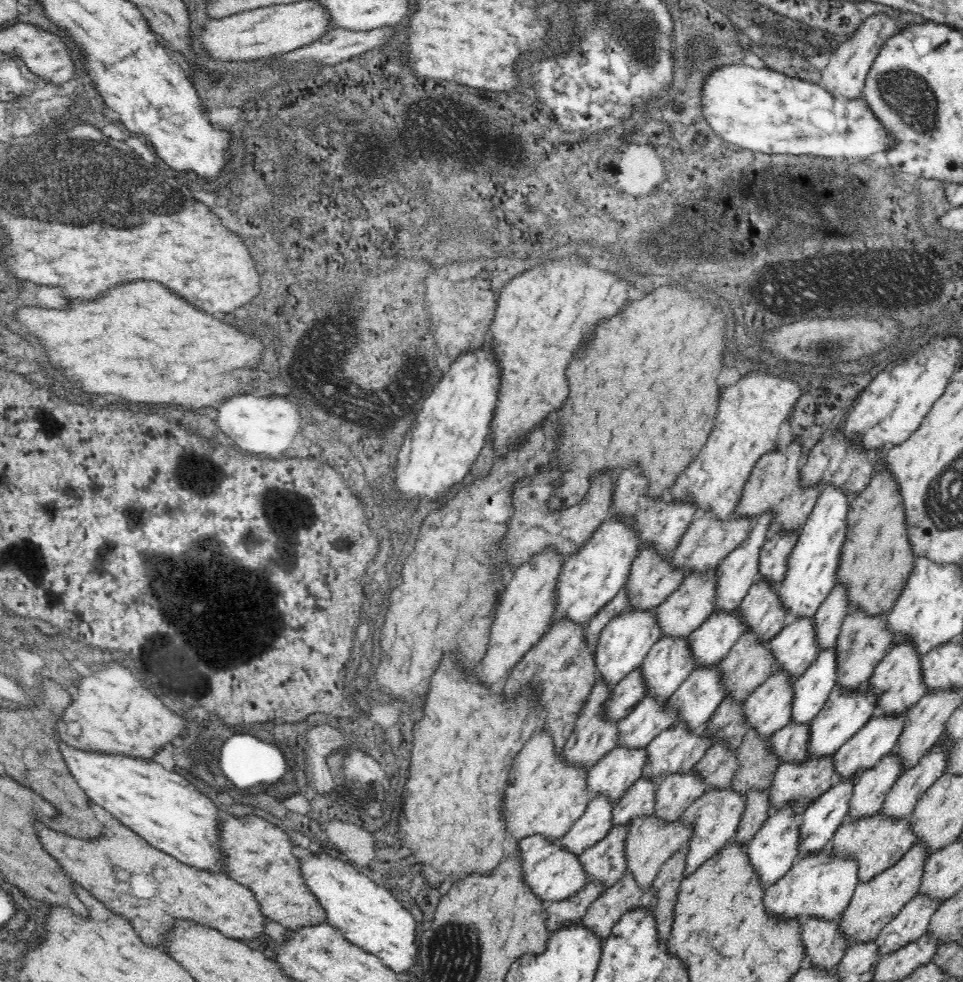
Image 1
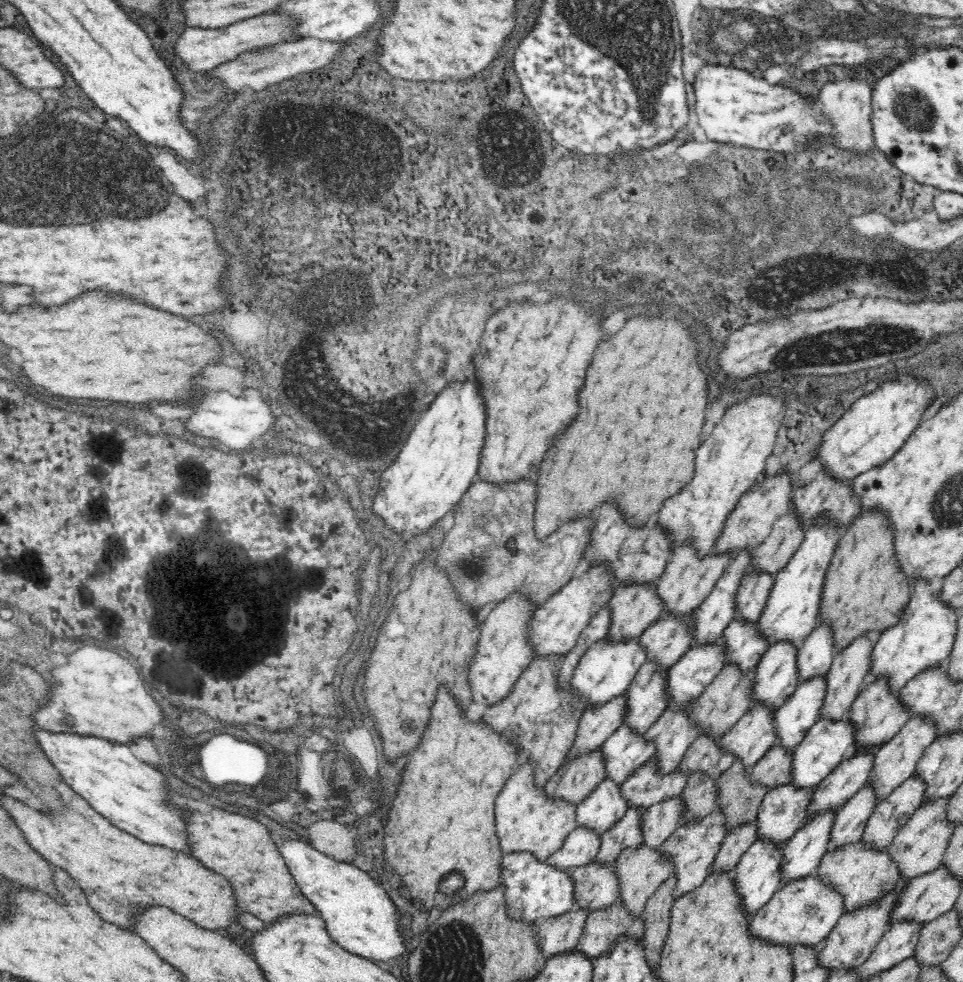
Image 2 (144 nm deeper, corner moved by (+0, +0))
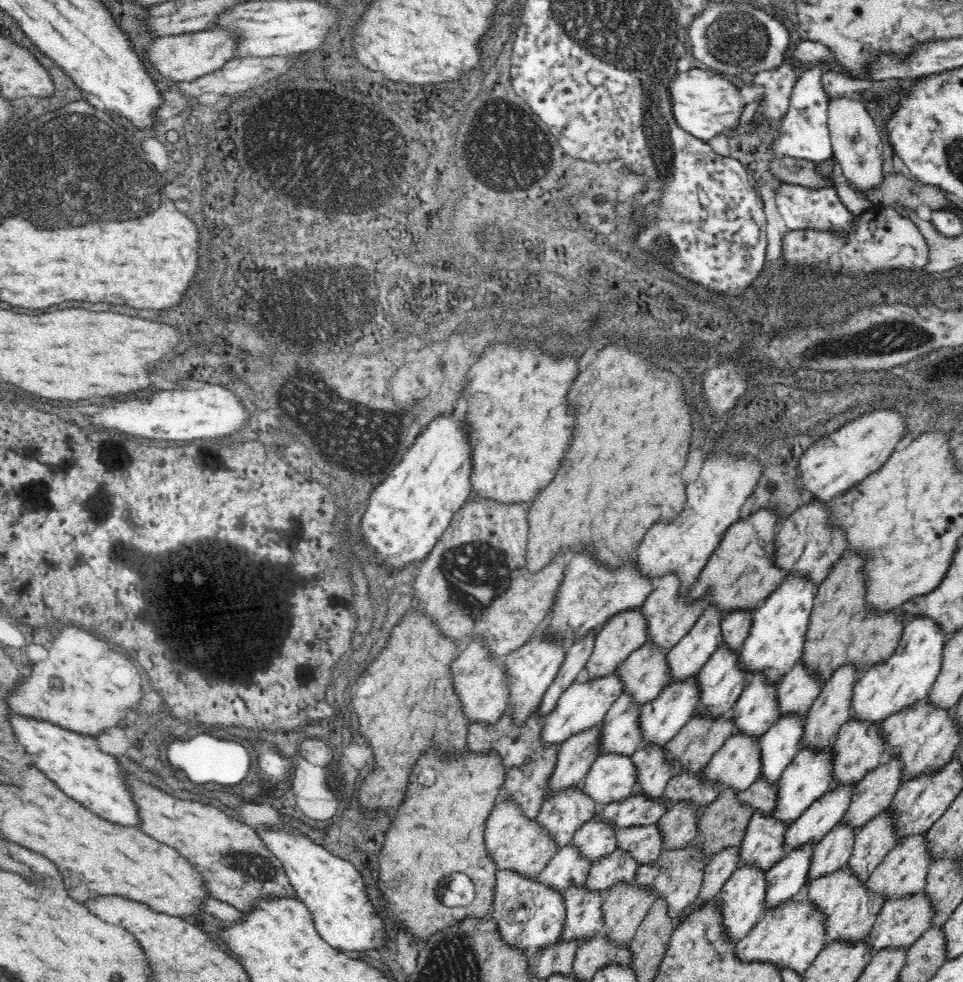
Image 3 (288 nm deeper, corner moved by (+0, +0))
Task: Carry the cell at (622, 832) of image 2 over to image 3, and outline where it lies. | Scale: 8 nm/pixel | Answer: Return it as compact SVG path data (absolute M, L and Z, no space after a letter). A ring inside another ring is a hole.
M616 846L612 852L600 856L590 870L588 890L590 892L606 892L616 880L630 880L636 876L640 862L630 854L630 850L622 850Z

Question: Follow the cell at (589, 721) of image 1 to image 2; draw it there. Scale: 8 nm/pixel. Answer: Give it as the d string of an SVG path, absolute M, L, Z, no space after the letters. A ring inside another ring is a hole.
M604 746L568 756L544 786L546 792L556 798L566 798L578 806L580 800L584 800L584 796L588 796L588 792L592 792L596 784L606 776L606 760L602 748Z

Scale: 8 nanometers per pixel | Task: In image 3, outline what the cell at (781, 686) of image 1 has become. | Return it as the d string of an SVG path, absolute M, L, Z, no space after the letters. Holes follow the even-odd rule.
M736 730L712 756L704 768L704 776L720 782L722 786L732 784L736 792L746 790L764 766L764 746L760 746L760 740L762 738L758 734L744 734L744 730Z

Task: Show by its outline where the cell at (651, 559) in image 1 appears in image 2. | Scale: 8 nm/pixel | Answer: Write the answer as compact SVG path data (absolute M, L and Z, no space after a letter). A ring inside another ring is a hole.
M622 582L612 600L612 626L608 632L610 642L640 638L666 610L658 596L656 582Z

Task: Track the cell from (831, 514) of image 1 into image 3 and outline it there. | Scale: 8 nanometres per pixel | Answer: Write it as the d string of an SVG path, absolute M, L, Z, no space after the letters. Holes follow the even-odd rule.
M790 572L782 584L770 592L770 596L754 610L754 622L750 628L750 638L746 638L740 650L740 662L752 676L764 672L768 678L782 682L782 678L794 668L794 664L804 658L804 644L808 642L808 626L812 620L814 600L816 600L816 582L808 572Z

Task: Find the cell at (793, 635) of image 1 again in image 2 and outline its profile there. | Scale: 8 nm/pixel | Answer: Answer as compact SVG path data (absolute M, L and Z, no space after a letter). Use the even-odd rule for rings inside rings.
M772 642L756 670L754 700L768 702L776 710L792 696L800 684L800 646L794 642Z

